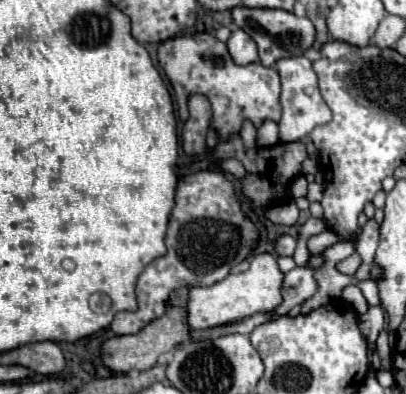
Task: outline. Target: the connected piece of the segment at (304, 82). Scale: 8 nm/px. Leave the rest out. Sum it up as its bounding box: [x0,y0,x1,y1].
[277,55,333,143]

